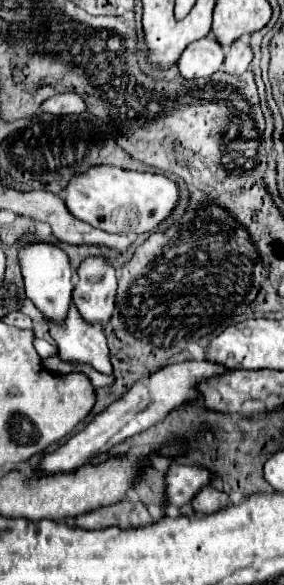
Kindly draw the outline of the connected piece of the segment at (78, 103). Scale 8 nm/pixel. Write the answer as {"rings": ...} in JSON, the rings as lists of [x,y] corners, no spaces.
{"rings":[[[60,93],[46,99],[40,105],[40,111],[52,113],[52,115],[74,115],[74,113],[86,111],[86,105],[78,93]]]}

